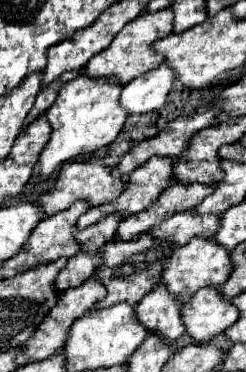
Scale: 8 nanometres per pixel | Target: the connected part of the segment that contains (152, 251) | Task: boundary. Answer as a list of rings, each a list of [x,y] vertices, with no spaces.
[[[151,231],[139,233],[137,237],[133,237],[129,241],[113,239],[113,241],[105,243],[101,247],[101,253],[105,255],[105,263],[103,263],[103,267],[99,267],[95,277],[107,287],[107,297],[105,297],[105,301],[101,301],[97,305],[97,309],[111,307],[111,305],[123,303],[123,301],[129,305],[137,305],[145,293],[149,293],[155,285],[161,283],[161,275],[173,253],[173,247],[175,245],[171,241],[153,237]]]

